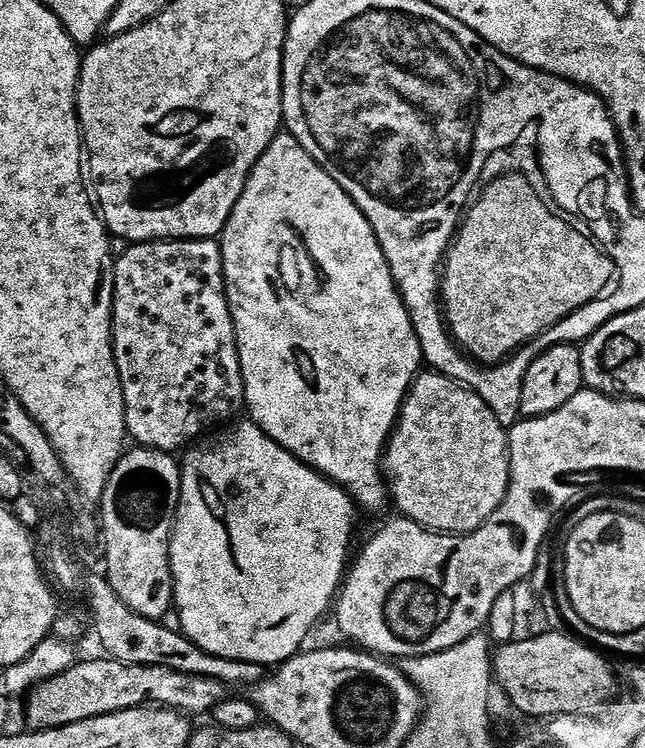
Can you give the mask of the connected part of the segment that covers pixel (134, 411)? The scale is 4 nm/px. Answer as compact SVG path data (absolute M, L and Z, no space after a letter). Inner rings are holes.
M212 238L207 240L154 240L151 242L136 242L125 248L128 249L121 256L119 253L115 257L114 267L110 272L110 287L112 290L112 353L116 359L118 374L122 382L128 435L133 441L136 439L135 443L137 445L146 448L155 448L158 452L172 454L177 451L175 448L181 447L180 449L183 449L185 446L199 441L209 430L231 421L233 419L231 416L239 408L241 411L245 407L244 379L242 378L240 359L238 358L236 327L230 314L228 295L224 289L224 259L220 253L219 243Z

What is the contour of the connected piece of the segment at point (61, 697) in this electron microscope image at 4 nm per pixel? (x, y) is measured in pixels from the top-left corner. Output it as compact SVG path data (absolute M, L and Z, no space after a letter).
M109 658L101 659L73 663L62 674L37 684L27 693L28 705L24 708L24 716L29 724L27 727L33 732L45 732L51 728L70 726L74 722L148 705L175 708L185 714L208 714L226 699L225 685L210 678L182 674L158 666L130 666Z

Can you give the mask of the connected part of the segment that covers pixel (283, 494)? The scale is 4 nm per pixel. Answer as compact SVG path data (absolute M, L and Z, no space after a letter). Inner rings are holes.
M244 418L241 424L221 427L211 433L209 438L193 443L183 453L180 469L180 503L176 505L176 519L170 544L170 562L172 563L172 586L174 589L174 608L180 611L180 624L185 636L215 656L231 660L245 660L261 666L279 666L285 660L291 660L305 647L304 639L308 631L320 620L324 611L333 607L338 589L346 576L348 543L352 540L352 508L354 501L343 488L306 466L294 454L290 454L278 442L274 442L251 419Z

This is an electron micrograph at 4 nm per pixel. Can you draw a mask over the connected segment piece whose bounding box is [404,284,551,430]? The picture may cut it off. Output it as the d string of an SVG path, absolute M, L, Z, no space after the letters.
M432 284L432 312L420 312L416 316L416 308L412 304L404 304L411 316L411 324L414 326L415 334L418 336L419 346L423 352L425 363L435 372L445 376L449 381L468 387L472 392L478 394L486 406L490 407L498 422L502 423L505 430L510 429L521 419L521 386L526 371L546 350L550 349L548 344L540 344L540 336L513 353L507 360L500 361L493 366L483 366L468 359L463 351L453 342L451 335L447 332L443 319L442 308L439 299L439 287Z

